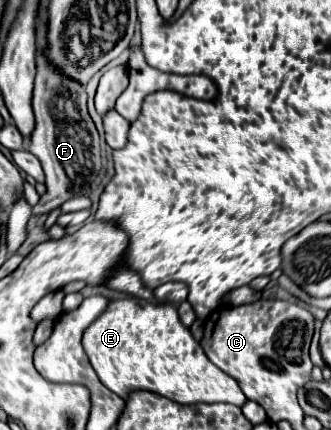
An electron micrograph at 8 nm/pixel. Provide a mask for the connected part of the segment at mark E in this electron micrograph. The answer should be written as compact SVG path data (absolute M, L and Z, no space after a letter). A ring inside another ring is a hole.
M136 297L114 299L84 331L82 345L98 379L122 399L130 389L146 389L180 405L232 403L242 407L246 403L238 383L214 367L190 329L182 325L176 305L152 305Z

